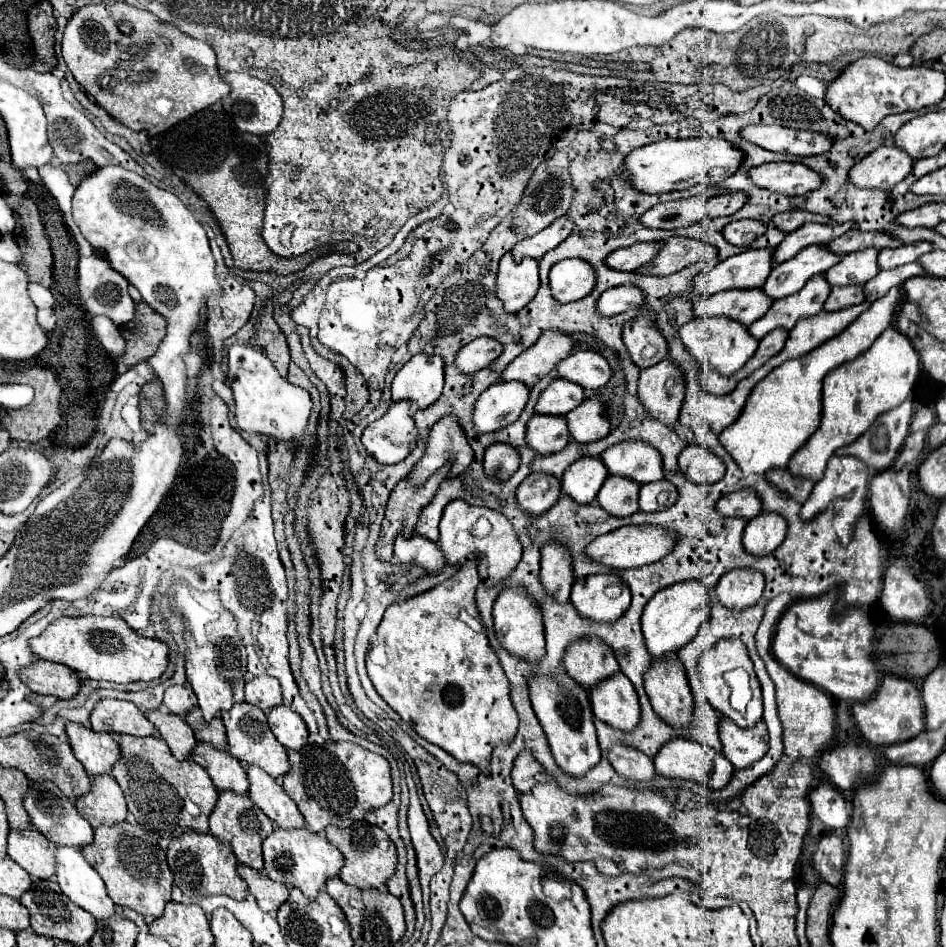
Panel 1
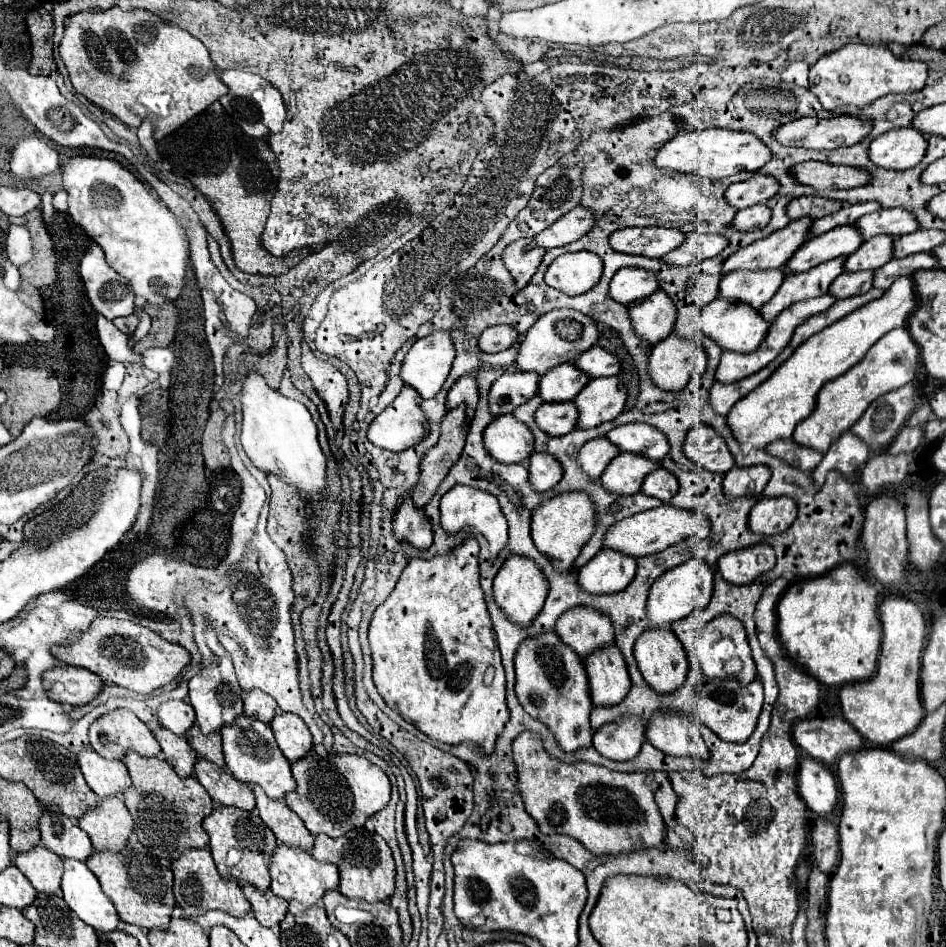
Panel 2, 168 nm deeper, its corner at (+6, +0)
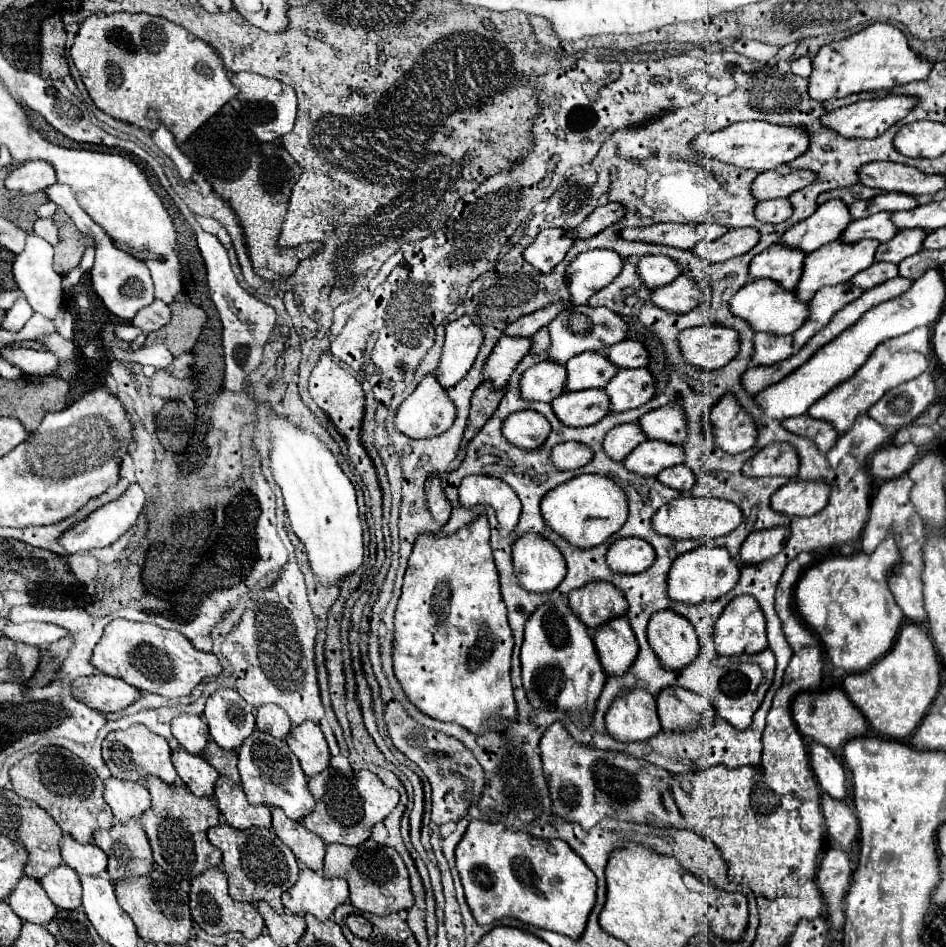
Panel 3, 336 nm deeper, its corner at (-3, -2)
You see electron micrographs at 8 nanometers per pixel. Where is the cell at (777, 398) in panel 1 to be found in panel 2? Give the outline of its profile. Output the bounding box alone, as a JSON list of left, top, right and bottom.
[727,276,917,454]

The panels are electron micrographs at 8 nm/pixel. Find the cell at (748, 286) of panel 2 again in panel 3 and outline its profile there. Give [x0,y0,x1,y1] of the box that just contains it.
[750,244,806,290]

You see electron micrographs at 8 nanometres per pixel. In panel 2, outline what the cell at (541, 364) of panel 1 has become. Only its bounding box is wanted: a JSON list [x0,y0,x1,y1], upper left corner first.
[515,310,599,376]

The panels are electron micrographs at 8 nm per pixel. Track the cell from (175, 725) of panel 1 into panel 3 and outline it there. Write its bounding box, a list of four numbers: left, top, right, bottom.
[172,748,218,798]

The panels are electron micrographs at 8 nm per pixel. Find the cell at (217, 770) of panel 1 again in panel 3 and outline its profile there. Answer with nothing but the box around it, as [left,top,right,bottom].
[216,776,272,830]

